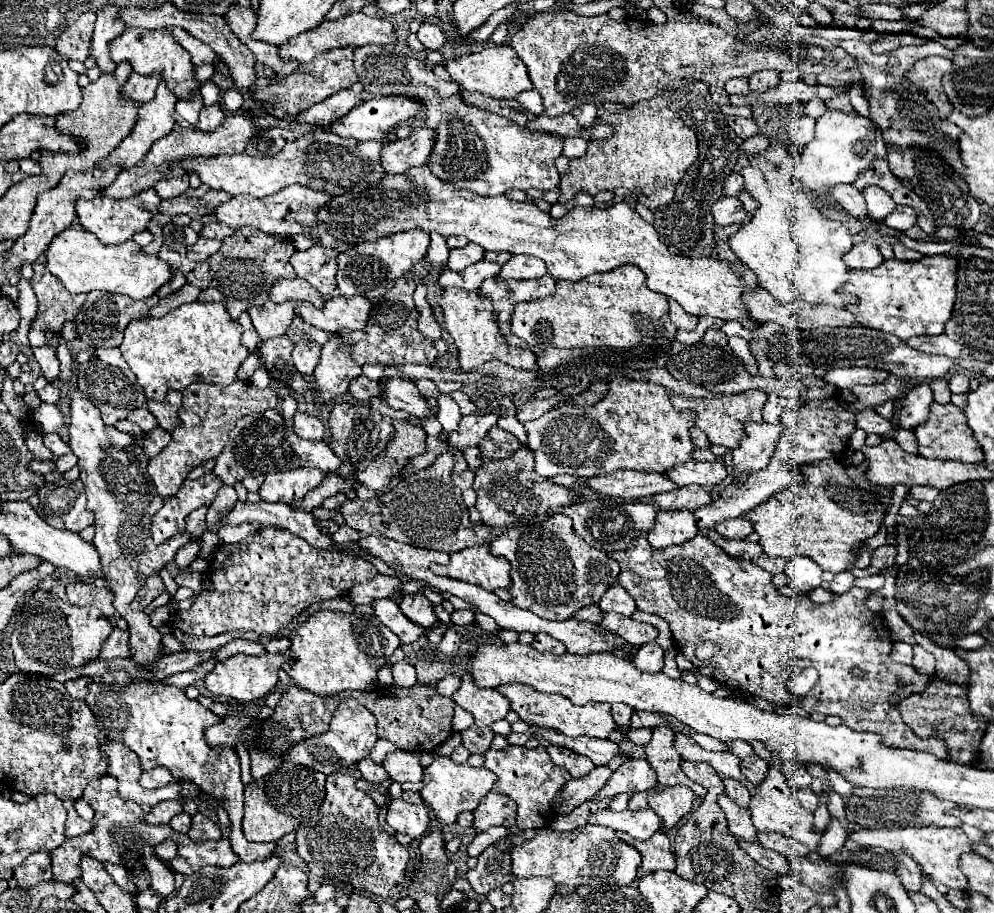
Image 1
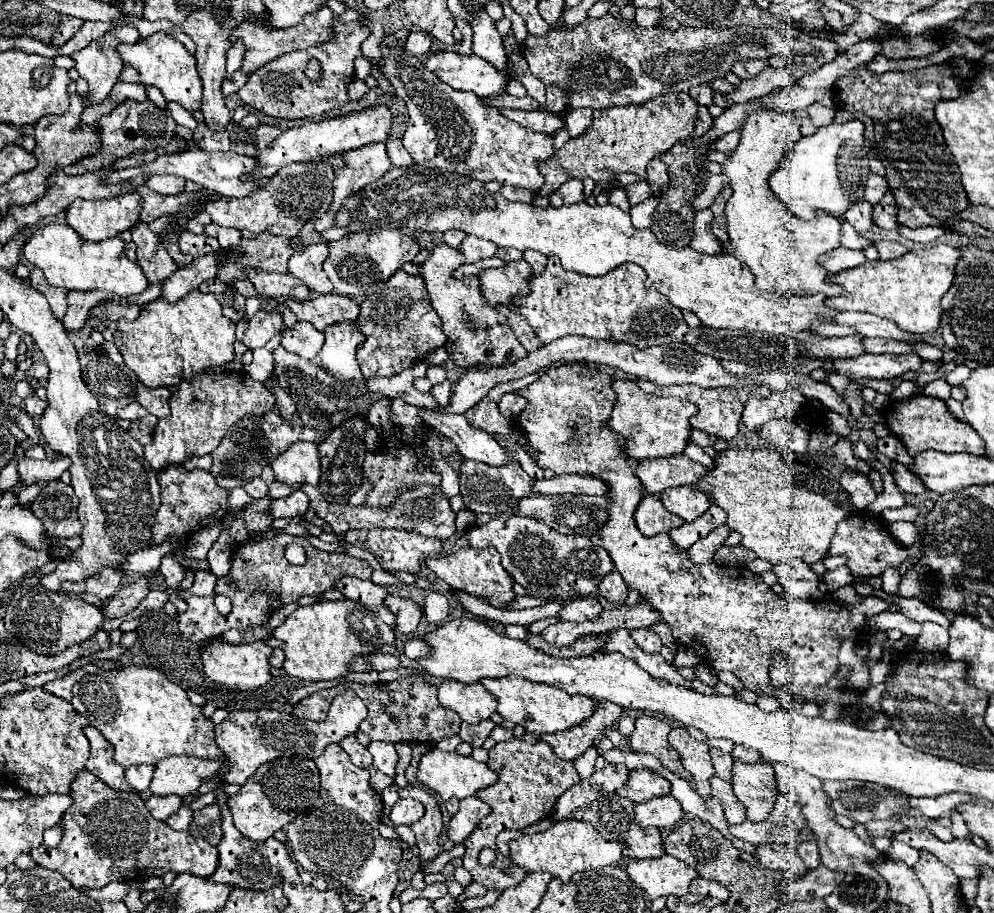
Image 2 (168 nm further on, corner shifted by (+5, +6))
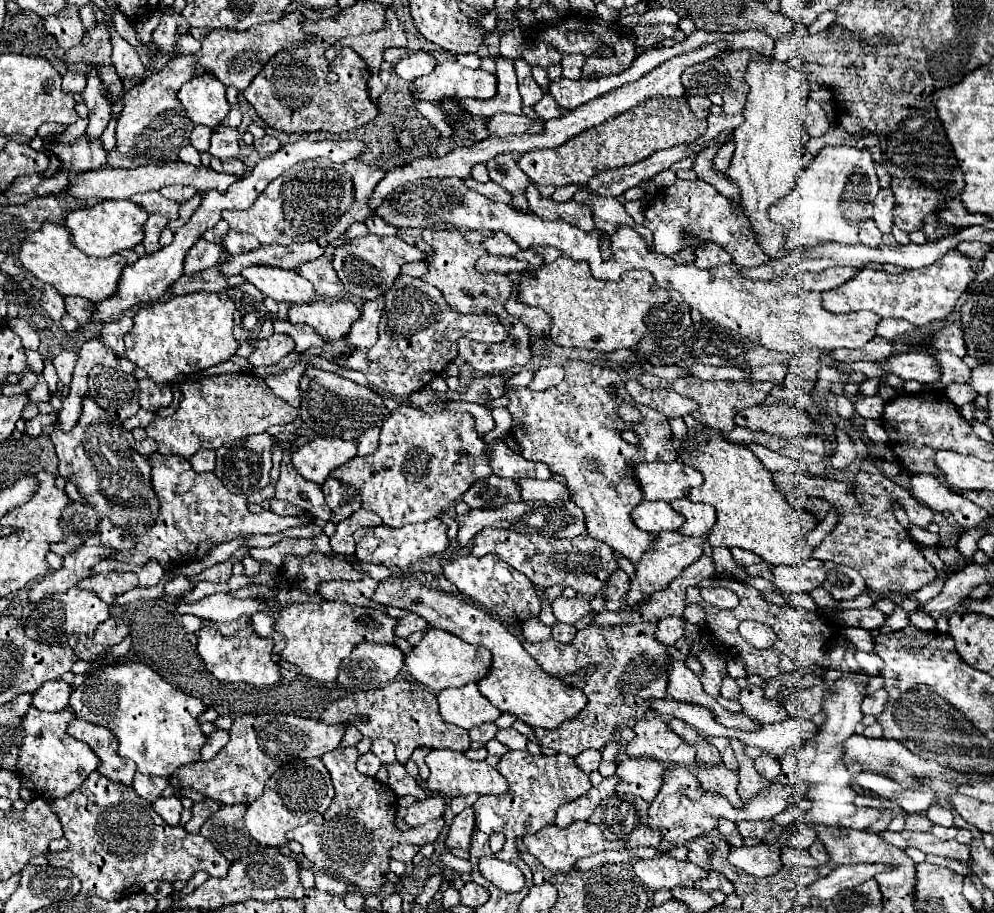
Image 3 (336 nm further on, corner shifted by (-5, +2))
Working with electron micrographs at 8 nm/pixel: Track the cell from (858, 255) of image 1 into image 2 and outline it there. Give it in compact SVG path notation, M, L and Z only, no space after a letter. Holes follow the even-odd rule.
M835 248L835 250L821 254L821 258L817 258L817 262L827 270L827 274L837 274L841 270L849 270L849 268L857 268L857 266L865 264L867 258L861 250Z

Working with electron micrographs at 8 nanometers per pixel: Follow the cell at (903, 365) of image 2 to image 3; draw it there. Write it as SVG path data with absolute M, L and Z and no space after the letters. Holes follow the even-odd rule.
M923 352L897 354L897 356L891 356L891 358L883 360L883 362L879 362L879 366L887 374L895 374L901 380L917 380L921 384L935 382L941 376L939 364L931 356L927 356Z

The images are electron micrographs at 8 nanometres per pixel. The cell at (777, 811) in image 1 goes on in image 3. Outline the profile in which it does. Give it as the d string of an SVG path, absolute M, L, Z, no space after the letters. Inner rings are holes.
M731 740L731 748L737 756L739 762L739 786L737 792L741 796L743 802L749 802L751 798L755 798L755 794L759 794L759 790L765 790L767 786L771 786L771 782L767 778L763 778L755 768L753 768L753 760L743 752L743 744L739 740Z

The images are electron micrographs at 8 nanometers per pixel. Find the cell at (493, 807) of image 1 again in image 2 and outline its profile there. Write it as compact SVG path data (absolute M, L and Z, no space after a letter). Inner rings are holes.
M477 796L463 798L459 802L459 812L449 822L449 830L447 830L449 840L453 840L455 844L461 844L477 828L477 822L487 812L489 812L489 808L485 808Z

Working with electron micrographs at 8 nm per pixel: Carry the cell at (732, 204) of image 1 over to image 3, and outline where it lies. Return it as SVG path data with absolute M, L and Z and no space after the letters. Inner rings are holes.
M699 246L695 250L695 256L695 264L699 268L713 268L731 262L731 256L721 246Z

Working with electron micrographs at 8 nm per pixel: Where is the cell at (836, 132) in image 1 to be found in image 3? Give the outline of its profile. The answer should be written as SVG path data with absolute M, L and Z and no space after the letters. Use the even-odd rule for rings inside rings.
M823 146L813 156L811 164L799 172L799 178L791 192L769 208L769 218L785 228L785 248L793 250L793 254L783 257L783 260L789 262L789 270L783 276L801 279L799 262L802 253L794 255L794 250L803 250L819 240L857 244L859 226L863 220L871 218L877 192L879 180L875 176L875 162L867 148L859 150L853 146Z

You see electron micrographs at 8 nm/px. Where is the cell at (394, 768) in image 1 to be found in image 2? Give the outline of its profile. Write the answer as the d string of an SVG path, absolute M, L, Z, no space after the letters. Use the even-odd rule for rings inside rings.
M371 742L367 746L367 750L373 756L373 766L393 778L395 776L395 764L397 764L395 746L393 744L385 744L385 742Z

